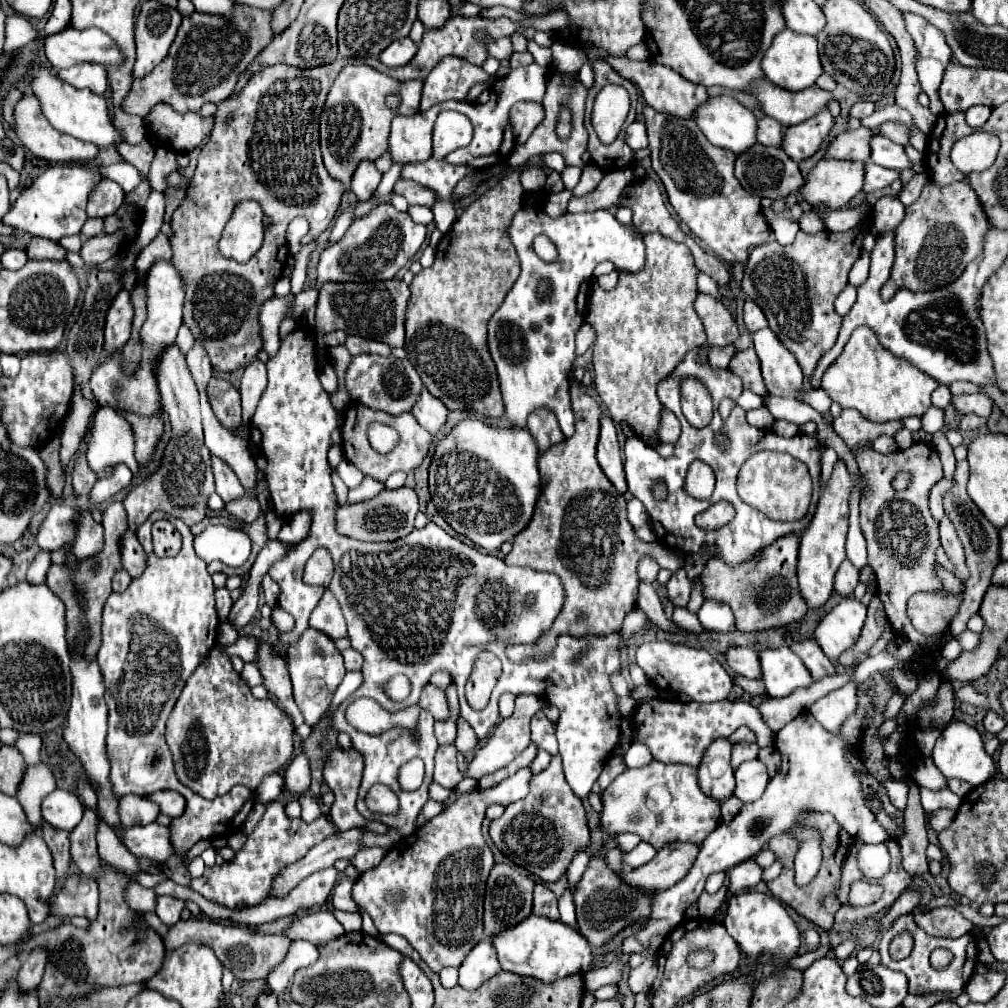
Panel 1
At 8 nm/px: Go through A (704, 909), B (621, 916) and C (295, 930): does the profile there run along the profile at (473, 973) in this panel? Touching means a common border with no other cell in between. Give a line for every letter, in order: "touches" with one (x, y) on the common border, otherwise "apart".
A: apart
B: apart
C: apart

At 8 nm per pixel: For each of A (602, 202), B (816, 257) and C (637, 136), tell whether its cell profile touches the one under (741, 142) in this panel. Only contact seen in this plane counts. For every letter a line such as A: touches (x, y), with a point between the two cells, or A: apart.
A: apart
B: apart
C: apart

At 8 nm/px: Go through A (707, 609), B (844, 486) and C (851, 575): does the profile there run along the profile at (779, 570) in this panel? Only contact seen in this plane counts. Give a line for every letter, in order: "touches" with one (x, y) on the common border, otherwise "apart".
A: touches (729, 608)
B: touches (797, 575)
C: apart

